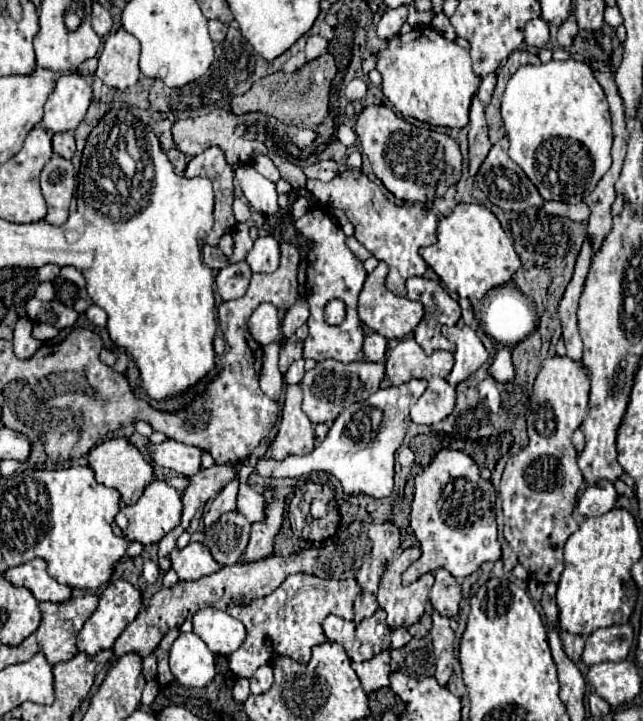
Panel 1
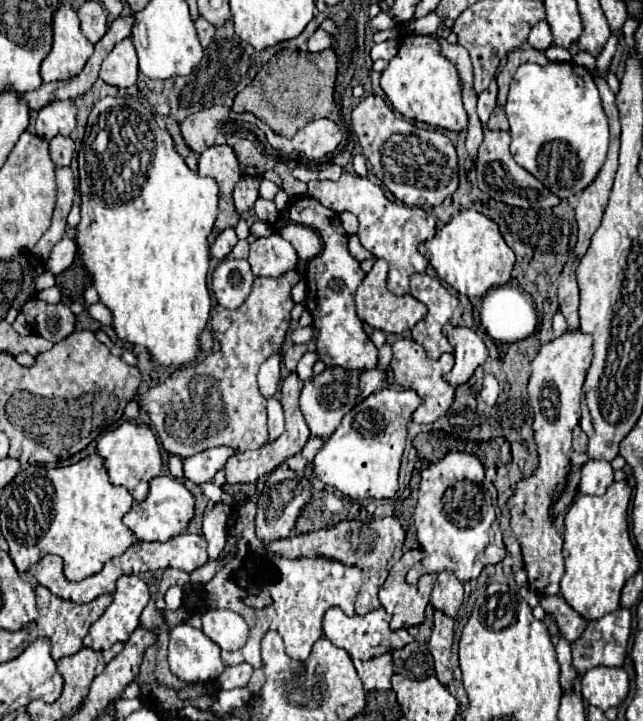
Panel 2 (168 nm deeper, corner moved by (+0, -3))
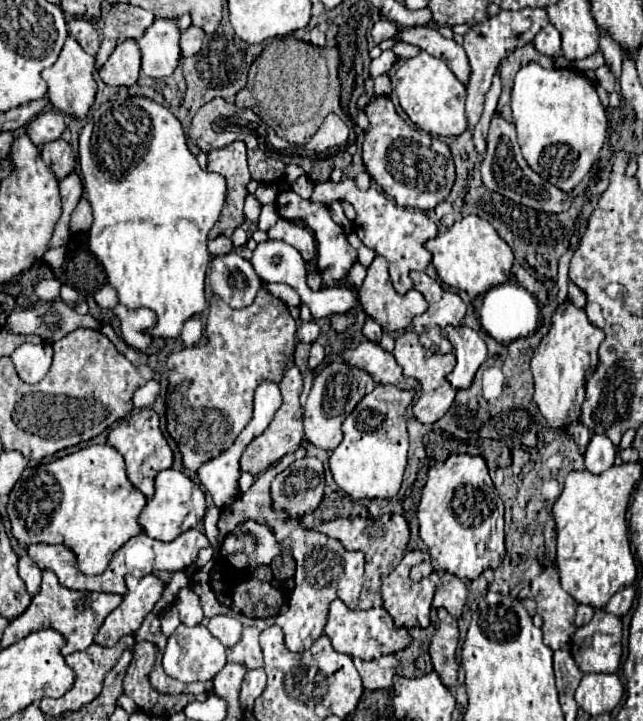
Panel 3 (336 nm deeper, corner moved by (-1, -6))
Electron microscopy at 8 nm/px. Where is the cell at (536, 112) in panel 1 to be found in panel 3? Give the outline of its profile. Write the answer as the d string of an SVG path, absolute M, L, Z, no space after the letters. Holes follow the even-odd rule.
M527 64L515 76L511 108L517 126L521 154L531 166L531 170L537 172L541 178L545 178L547 182L561 188L563 192L571 192L589 174L607 138L607 114L599 102L595 86L577 70L569 70L569 68L545 70L539 64Z

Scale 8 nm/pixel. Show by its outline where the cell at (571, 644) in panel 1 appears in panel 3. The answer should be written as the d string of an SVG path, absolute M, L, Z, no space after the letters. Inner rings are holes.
M579 604L579 608L577 608L577 618L575 618L575 624L577 624L577 626L583 626L585 622L589 622L589 618L593 618L593 614L595 614L595 608L593 608L593 606Z

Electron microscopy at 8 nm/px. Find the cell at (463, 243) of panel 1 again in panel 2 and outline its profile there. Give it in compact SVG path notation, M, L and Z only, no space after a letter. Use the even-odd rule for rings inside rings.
M474 209L460 211L434 235L434 239L426 241L424 257L444 283L466 295L472 303L482 299L488 289L508 283L516 263L514 251L504 243L498 225Z

